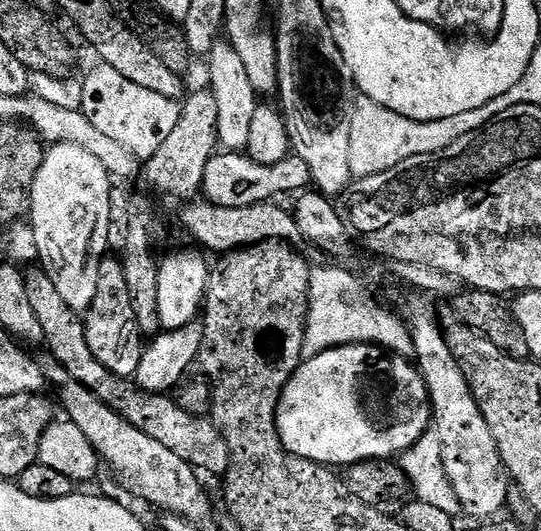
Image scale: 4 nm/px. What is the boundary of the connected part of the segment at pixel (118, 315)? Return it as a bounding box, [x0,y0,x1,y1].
[85,260,143,379]

